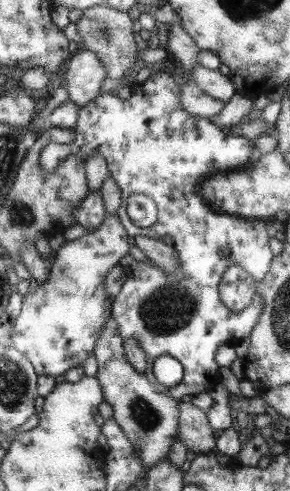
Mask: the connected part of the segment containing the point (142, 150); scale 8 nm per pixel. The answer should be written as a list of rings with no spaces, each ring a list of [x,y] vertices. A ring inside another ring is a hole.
[[[168,67],[151,73],[146,81],[131,87],[130,97],[127,99],[117,97],[115,92],[95,95],[78,110],[77,124],[72,128],[75,133],[73,142],[71,144],[49,142],[39,154],[39,169],[43,173],[51,173],[69,154],[77,156],[81,161],[87,161],[91,155],[97,153],[105,161],[109,177],[115,181],[118,188],[121,188],[121,202],[116,214],[119,214],[119,218],[123,218],[123,226],[127,226],[127,235],[131,234],[133,238],[145,236],[153,239],[171,237],[172,249],[176,252],[176,260],[178,260],[178,269],[174,273],[167,273],[153,263],[132,261],[124,268],[126,280],[123,281],[120,293],[112,301],[111,316],[118,323],[119,336],[122,339],[136,338],[139,346],[146,352],[147,366],[143,373],[156,388],[160,386],[155,382],[156,378],[152,371],[155,358],[167,355],[180,362],[183,371],[181,380],[175,386],[162,388],[176,400],[183,394],[193,397],[199,392],[208,392],[218,386],[221,377],[213,378],[217,376],[217,364],[213,360],[213,352],[219,348],[219,344],[233,343],[233,340],[237,343],[237,340],[245,338],[262,314],[264,303],[263,300],[259,300],[259,296],[253,296],[251,303],[240,311],[228,310],[228,307],[222,303],[221,296],[218,295],[222,274],[231,266],[239,265],[247,274],[259,281],[266,276],[269,260],[274,258],[267,248],[267,234],[241,232],[245,228],[253,228],[255,222],[247,222],[238,216],[227,215],[222,210],[216,210],[204,200],[200,192],[203,182],[210,176],[237,172],[237,169],[249,167],[253,144],[249,139],[230,132],[227,136],[219,136],[217,124],[213,126],[207,118],[190,115],[182,107],[179,95],[179,85],[173,82]],[[133,194],[143,194],[155,203],[156,223],[152,226],[139,228],[131,224],[131,220],[125,216],[125,198]],[[221,248],[227,248],[229,251],[227,258],[220,255]]]

